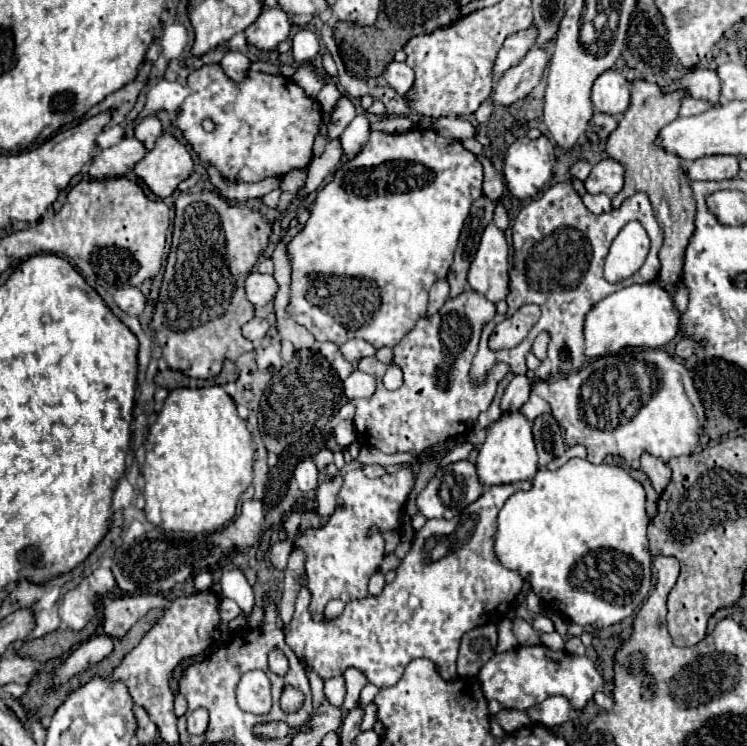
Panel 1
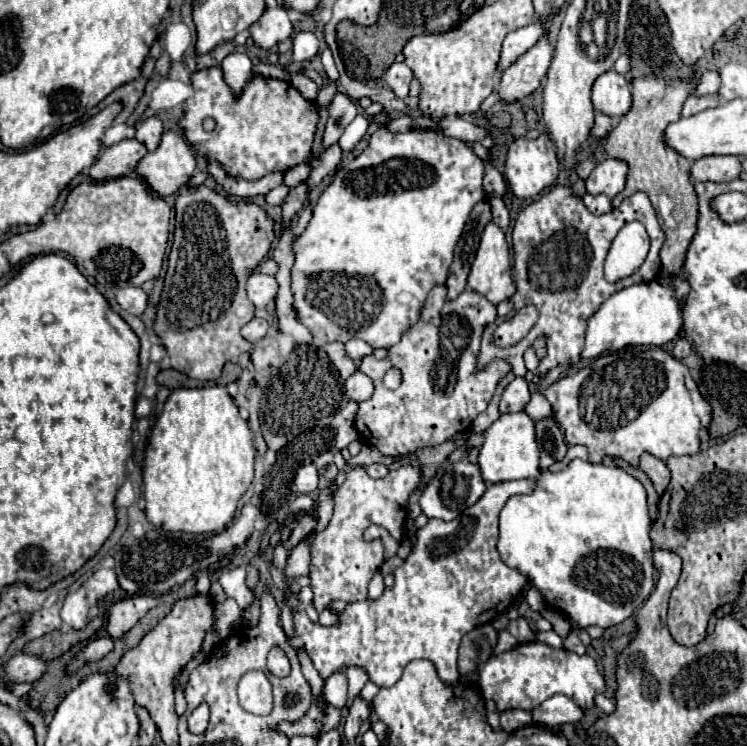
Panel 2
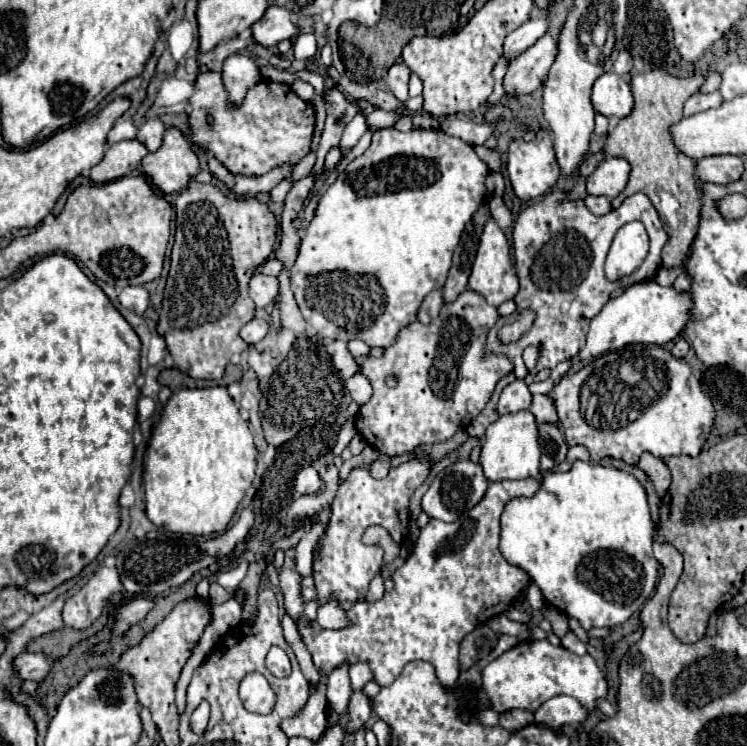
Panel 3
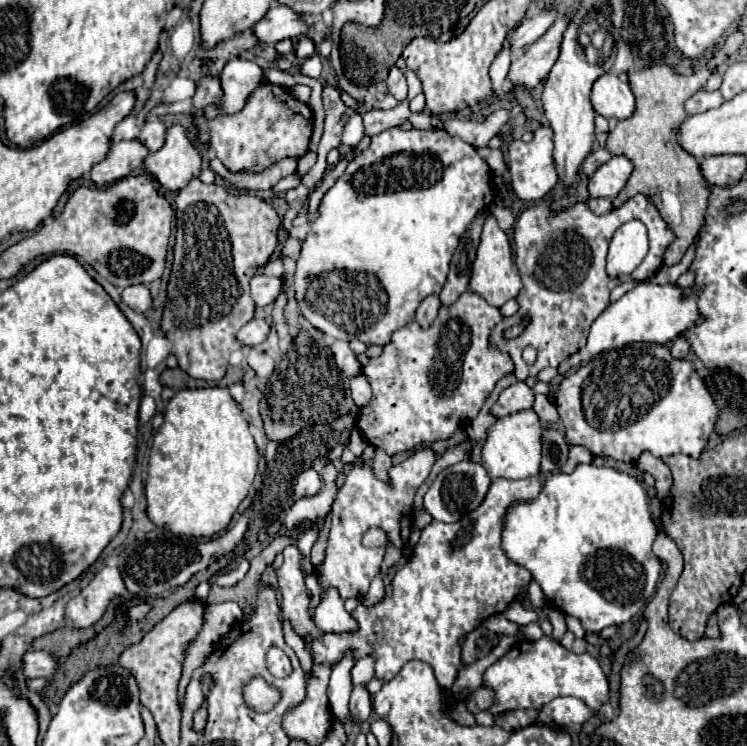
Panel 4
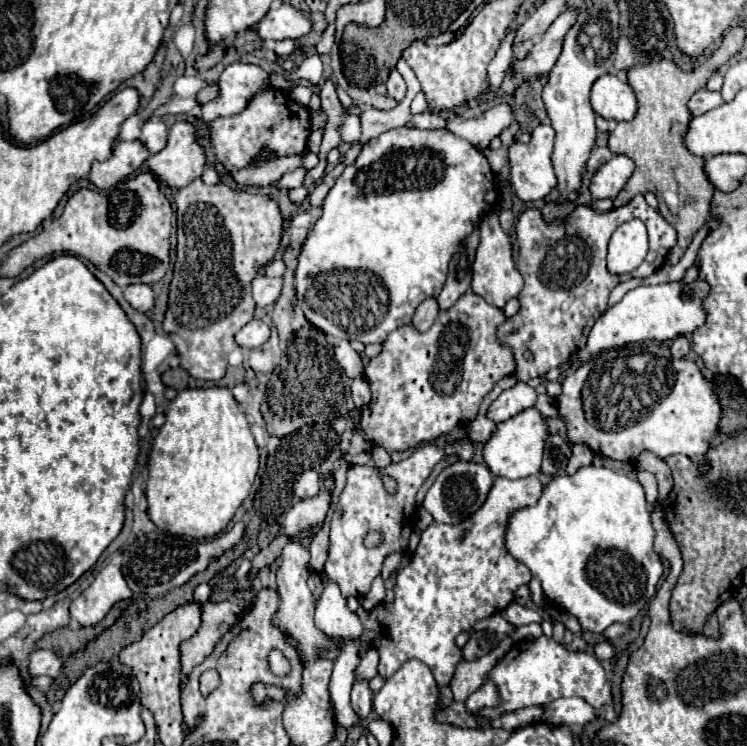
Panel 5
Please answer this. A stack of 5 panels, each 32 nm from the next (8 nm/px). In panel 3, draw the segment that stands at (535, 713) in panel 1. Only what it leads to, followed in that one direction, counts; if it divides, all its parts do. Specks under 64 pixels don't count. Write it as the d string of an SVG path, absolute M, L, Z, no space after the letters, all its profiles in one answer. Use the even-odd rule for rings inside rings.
M554 696L534 712L534 718L538 724L558 730L566 724L584 722L588 718L588 710L578 700L572 700L572 696Z

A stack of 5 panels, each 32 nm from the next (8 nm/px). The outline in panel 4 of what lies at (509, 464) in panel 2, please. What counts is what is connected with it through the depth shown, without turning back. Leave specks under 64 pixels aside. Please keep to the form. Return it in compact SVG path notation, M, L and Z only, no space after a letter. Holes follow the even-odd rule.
M530 408L502 420L488 430L488 438L482 448L482 464L488 470L490 478L528 478L540 474L540 458L542 458L542 434L544 426L538 414Z

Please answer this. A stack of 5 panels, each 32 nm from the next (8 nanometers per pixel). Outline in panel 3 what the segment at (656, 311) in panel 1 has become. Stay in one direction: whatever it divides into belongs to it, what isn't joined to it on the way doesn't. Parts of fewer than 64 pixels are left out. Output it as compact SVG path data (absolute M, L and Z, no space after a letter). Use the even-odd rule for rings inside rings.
M640 282L632 284L622 296L608 300L608 304L600 310L600 314L590 322L590 330L586 336L586 346L576 356L565 360L552 369L550 377L542 382L529 385L532 394L547 395L557 379L564 376L577 362L592 360L610 350L624 348L626 344L666 344L680 336L680 332L692 320L692 294L690 290L678 292L672 286L660 286L656 282Z

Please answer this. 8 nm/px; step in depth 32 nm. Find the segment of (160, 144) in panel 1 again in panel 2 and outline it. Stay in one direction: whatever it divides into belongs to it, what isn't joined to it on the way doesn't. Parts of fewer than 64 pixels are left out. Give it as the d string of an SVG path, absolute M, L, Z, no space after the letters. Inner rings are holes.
M168 130L164 132L160 146L140 160L136 172L160 196L170 196L186 186L196 172L196 156L184 136L176 130Z

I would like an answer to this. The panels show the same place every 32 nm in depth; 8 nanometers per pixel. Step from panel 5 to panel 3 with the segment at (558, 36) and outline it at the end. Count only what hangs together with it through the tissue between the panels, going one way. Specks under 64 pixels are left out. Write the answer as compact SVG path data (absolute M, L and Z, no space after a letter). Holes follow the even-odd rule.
M562 24L556 28L556 32L546 32L534 46L530 46L528 50L524 50L518 58L514 58L510 62L508 72L504 76L504 88L506 88L508 94L512 94L512 96L528 94L528 92L536 90L542 84L542 80L548 76L550 66L556 60L556 44L558 44L558 38L560 38L560 28L562 28Z

